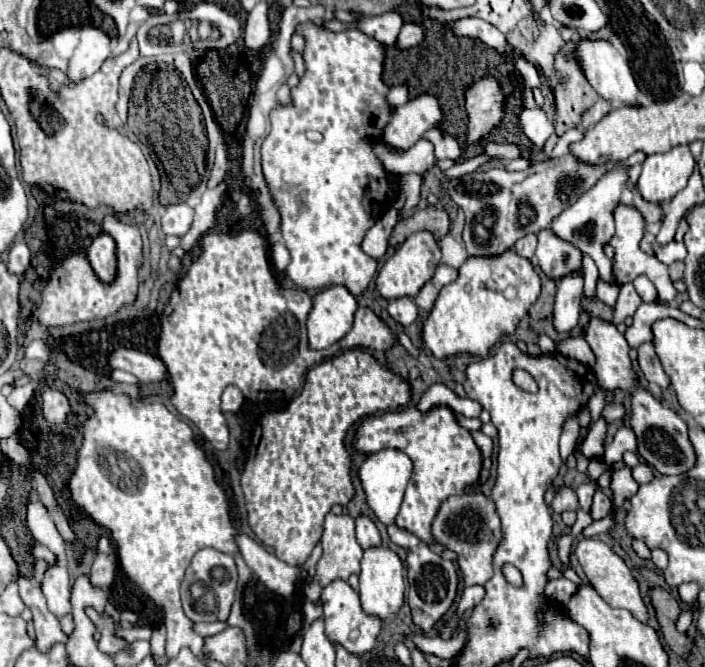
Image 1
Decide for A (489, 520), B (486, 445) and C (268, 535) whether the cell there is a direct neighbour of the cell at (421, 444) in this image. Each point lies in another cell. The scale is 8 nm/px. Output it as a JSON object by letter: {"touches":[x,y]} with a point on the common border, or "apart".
{"A":{"touches":[438,511]},"B":{"touches":[476,445]},"C":{"touches":[379,413]}}

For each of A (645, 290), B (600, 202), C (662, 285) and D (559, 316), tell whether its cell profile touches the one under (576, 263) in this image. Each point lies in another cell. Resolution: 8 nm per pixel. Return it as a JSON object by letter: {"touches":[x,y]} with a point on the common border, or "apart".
{"A":"apart","B":{"touches":[566,241]},"C":"apart","D":{"touches":[569,275]}}

